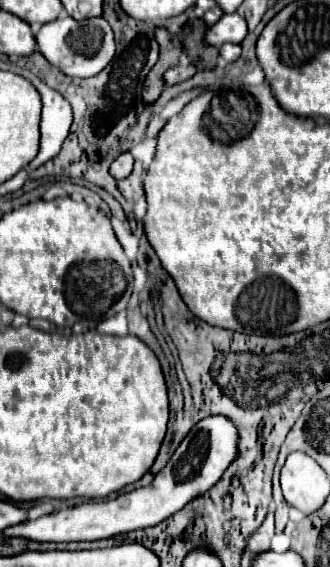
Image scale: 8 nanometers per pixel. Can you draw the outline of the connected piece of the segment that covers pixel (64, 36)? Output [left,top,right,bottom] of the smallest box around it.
[37,16,115,78]

